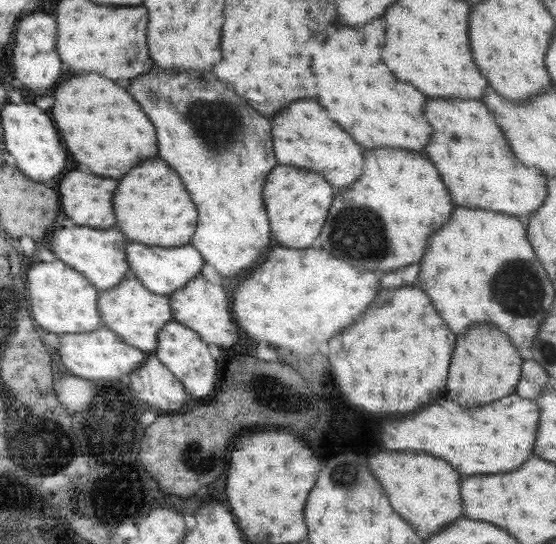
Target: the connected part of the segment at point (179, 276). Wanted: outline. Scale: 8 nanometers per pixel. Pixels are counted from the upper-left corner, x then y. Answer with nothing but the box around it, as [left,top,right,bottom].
[127,242,205,296]

